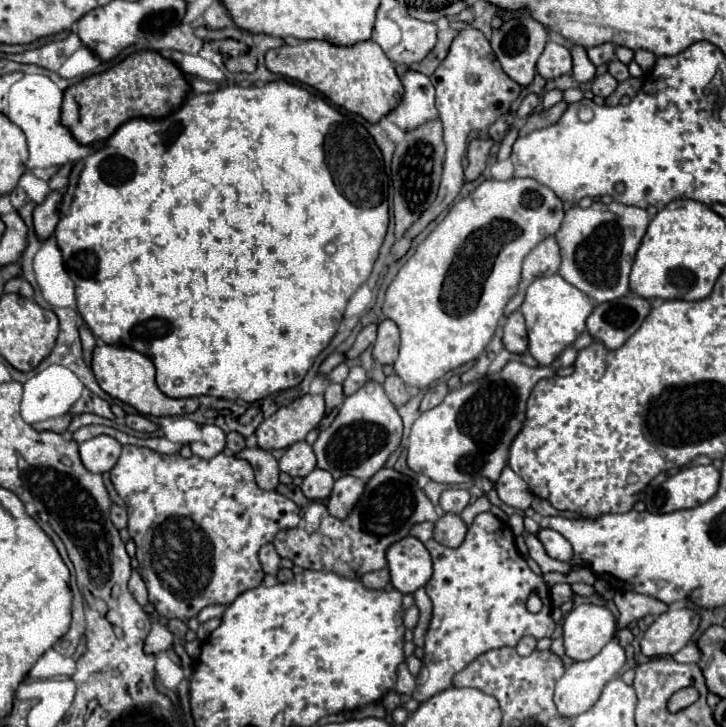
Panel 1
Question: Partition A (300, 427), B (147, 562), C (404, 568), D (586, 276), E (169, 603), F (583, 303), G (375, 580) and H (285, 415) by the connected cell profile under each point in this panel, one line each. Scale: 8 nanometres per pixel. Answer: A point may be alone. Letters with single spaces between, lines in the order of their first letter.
A H
B E
C
D
F
G

